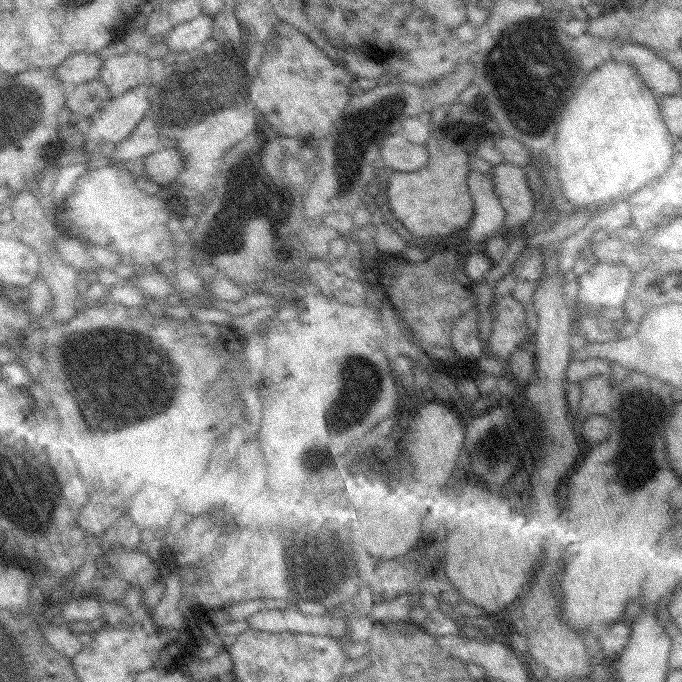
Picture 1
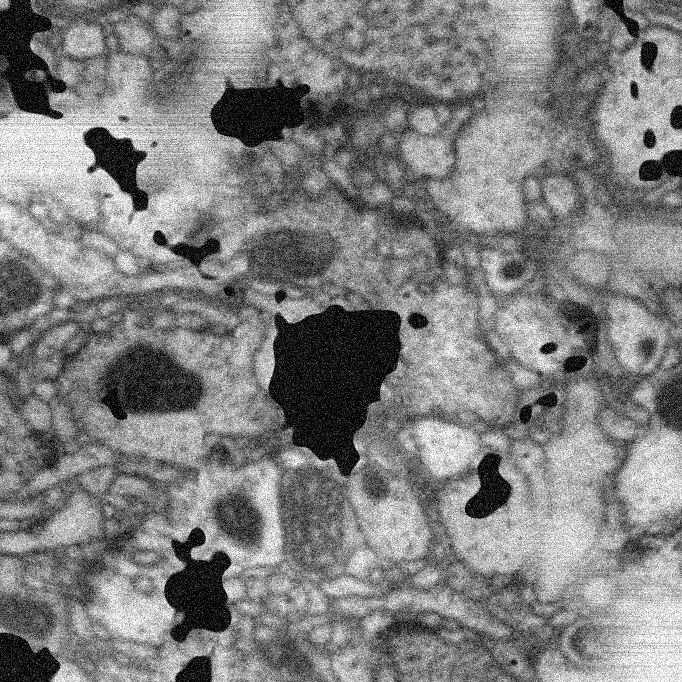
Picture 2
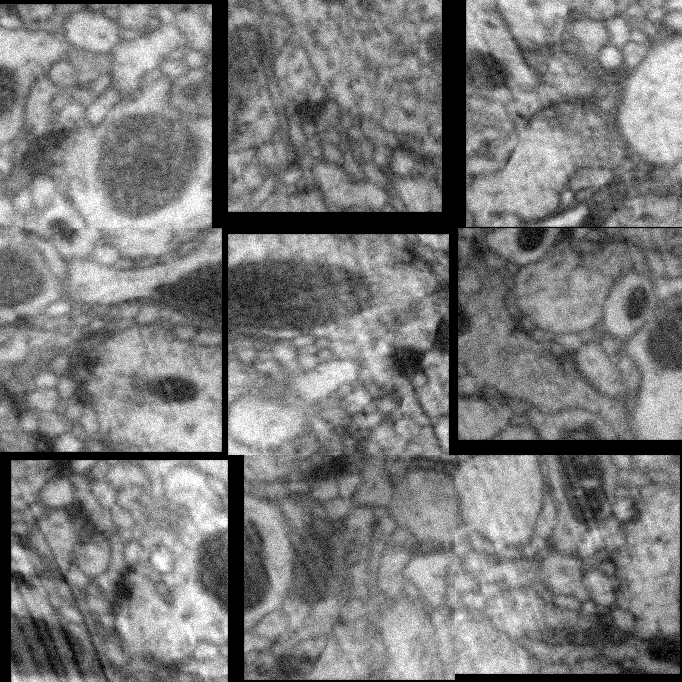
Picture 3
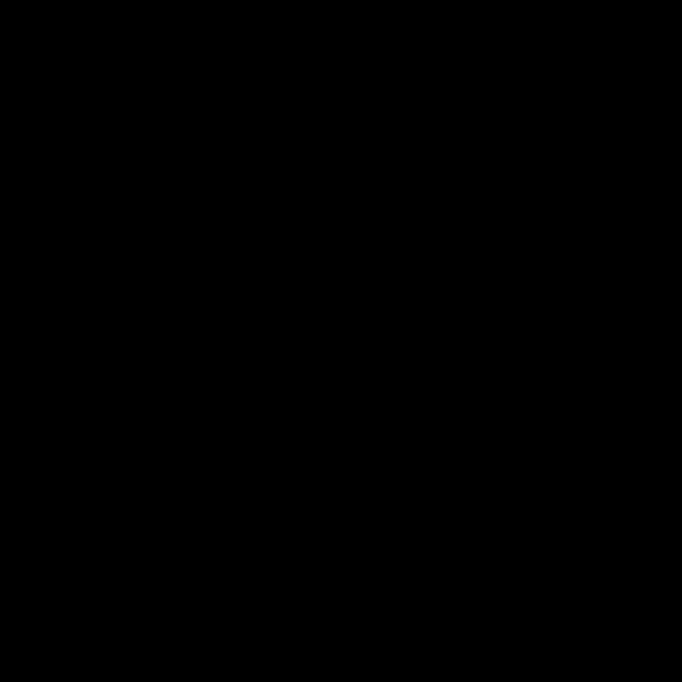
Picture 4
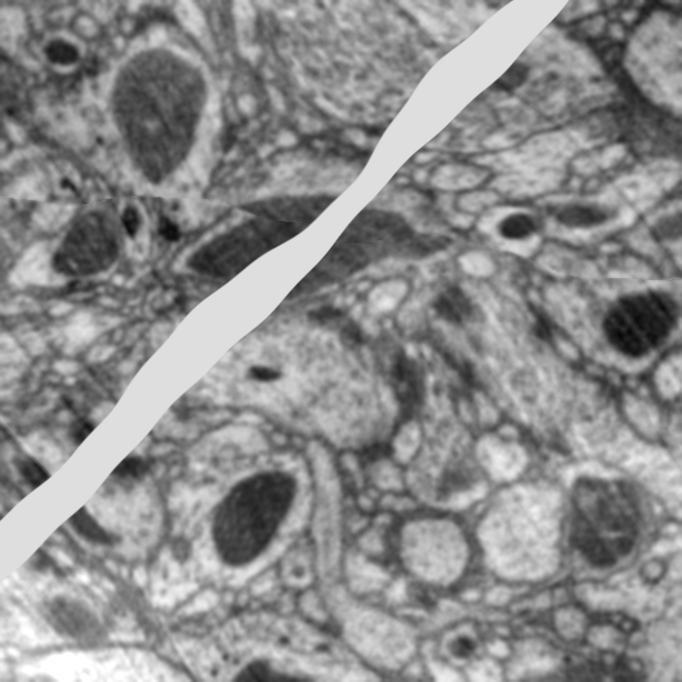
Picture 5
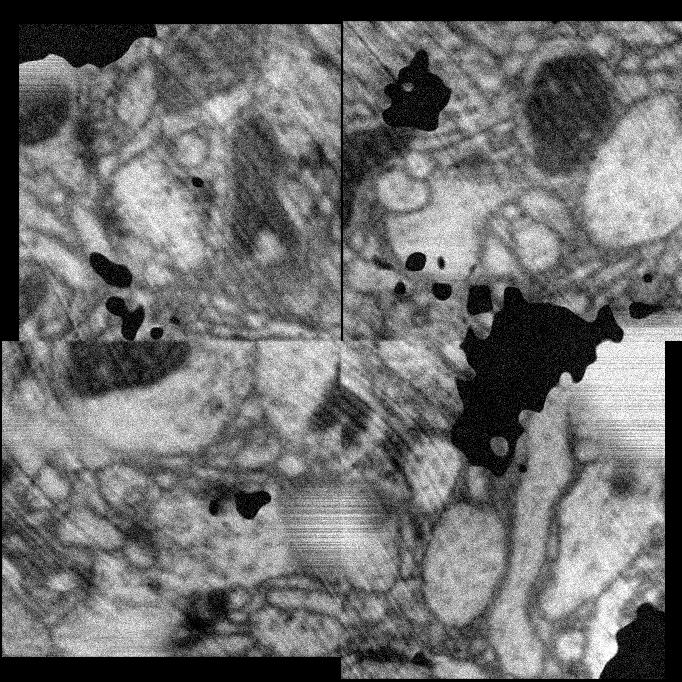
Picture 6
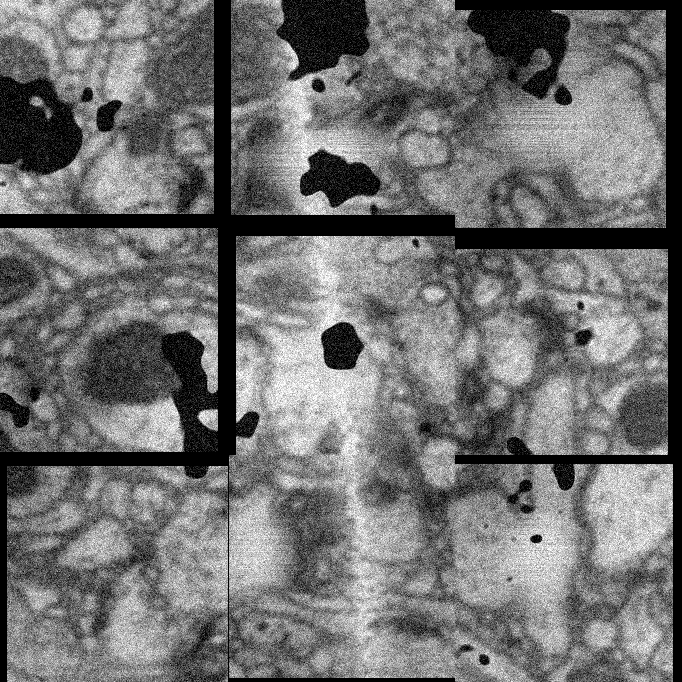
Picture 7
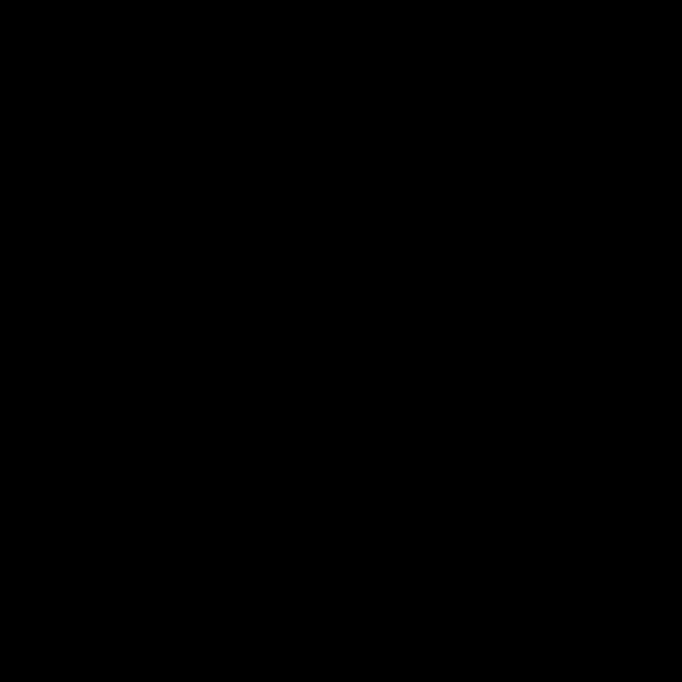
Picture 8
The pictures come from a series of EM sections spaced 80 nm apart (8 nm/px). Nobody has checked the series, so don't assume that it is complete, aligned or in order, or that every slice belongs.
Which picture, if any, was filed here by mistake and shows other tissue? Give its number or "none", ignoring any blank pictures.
none

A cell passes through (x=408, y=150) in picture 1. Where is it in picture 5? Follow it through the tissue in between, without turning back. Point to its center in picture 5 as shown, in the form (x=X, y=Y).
(x=455, y=178)

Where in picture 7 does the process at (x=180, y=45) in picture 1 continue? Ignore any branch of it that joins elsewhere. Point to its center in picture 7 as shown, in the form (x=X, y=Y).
(x=195, y=1)

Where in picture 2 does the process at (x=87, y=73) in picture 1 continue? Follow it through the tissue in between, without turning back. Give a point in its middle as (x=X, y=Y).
(x=82, y=40)

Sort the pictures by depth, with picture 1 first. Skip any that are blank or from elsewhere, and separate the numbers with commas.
1, 6, 7, 2, 3, 5

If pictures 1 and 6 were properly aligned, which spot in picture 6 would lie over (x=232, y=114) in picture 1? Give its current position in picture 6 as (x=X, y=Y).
(x=222, y=93)

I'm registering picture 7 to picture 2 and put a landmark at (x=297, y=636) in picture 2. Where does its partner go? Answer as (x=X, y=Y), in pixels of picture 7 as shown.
(x=289, y=652)

